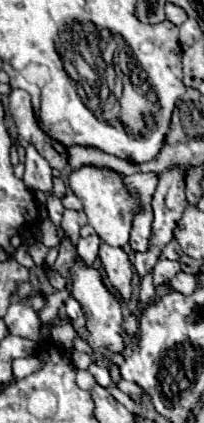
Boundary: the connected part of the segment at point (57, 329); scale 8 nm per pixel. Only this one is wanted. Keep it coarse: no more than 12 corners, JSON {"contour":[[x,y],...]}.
{"contour":[[69,323],[54,326],[52,339],[67,351],[77,335]]}

